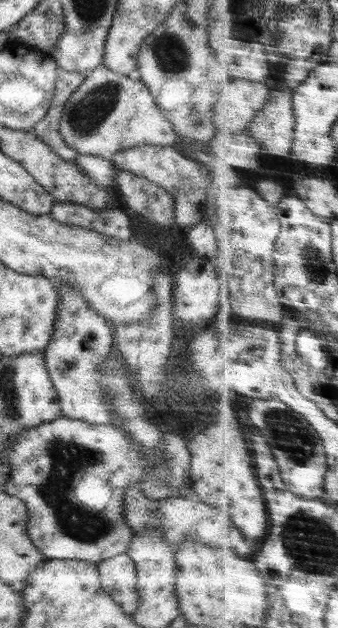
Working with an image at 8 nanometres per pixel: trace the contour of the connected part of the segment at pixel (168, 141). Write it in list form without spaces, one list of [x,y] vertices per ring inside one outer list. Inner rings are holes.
[[[102,64],[87,73],[78,90],[70,96],[62,108],[60,129],[63,140],[79,155],[100,156],[111,159],[116,152],[124,151],[136,146],[168,146],[178,142],[177,134],[172,129],[171,122],[164,116],[163,111],[154,101],[152,93],[136,75],[122,75],[111,71]]]

